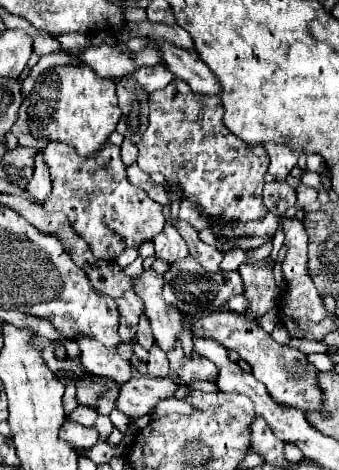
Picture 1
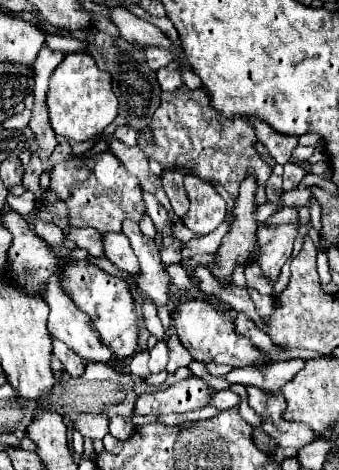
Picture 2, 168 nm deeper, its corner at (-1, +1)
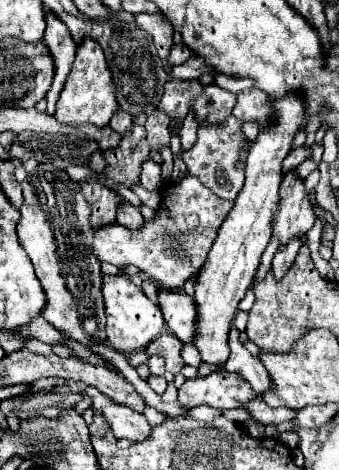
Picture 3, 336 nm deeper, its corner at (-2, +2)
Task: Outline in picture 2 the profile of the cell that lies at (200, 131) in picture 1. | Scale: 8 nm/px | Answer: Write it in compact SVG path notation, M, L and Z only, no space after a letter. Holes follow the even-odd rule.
M181 85L173 93L161 93L161 105L153 113L149 129L153 133L151 141L145 137L137 139L139 149L149 161L155 159L163 167L183 167L207 183L225 187L231 197L237 197L241 181L247 175L253 175L257 183L255 203L265 205L269 201L265 195L265 185L271 177L271 167L255 149L255 127L243 117L237 117L237 121L225 121L225 117L221 117L221 113L211 105L209 91L205 91L205 87L191 91Z

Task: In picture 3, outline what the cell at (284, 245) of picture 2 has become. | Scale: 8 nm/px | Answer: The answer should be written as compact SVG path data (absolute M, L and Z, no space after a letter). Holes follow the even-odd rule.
M294 170L286 172L280 188L280 210L274 218L274 236L286 244L290 238L306 234L314 222L316 214L304 188L304 180L300 180Z

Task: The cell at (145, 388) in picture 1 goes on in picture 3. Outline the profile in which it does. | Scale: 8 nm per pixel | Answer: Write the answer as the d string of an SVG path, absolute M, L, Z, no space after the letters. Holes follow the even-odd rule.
M216 370L206 378L186 380L178 390L178 402L186 408L206 404L218 410L230 410L242 408L256 398L258 396L254 394L252 386L242 380L242 376L236 376L226 370Z

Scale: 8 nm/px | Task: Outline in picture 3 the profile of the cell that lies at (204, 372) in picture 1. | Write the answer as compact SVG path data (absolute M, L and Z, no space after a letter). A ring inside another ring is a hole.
M164 332L160 334L156 340L152 340L148 346L146 346L146 354L148 356L164 356L166 358L166 370L178 374L184 366L182 358L180 358L180 350L182 350L182 342L170 334L170 332Z

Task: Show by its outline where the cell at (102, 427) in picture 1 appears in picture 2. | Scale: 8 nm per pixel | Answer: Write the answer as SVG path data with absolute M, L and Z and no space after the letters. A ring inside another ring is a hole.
M113 417L109 421L109 433L121 441L125 441L133 433L133 425L129 423L127 417Z

